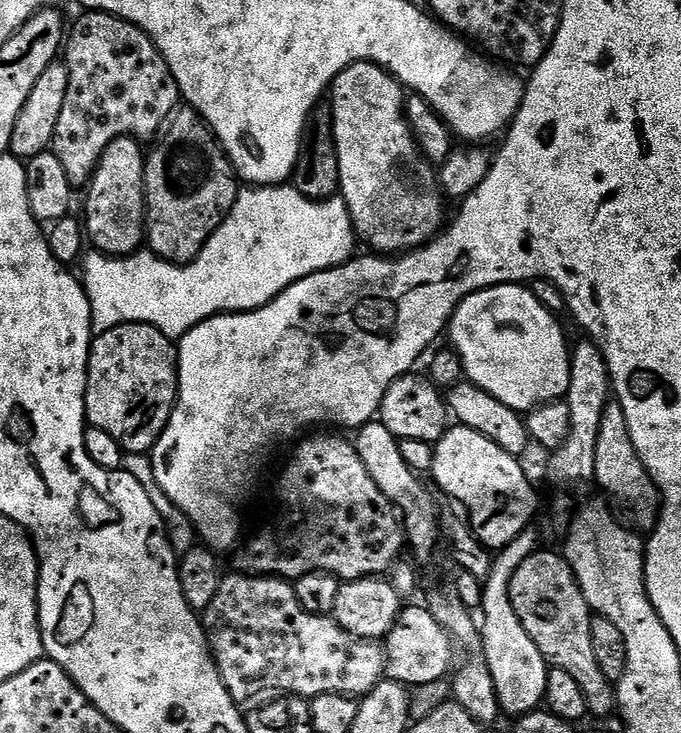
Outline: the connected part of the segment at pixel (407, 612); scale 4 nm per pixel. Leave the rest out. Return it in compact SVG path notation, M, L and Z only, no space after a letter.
M412 606L401 607L396 625L388 631L382 644L387 679L397 680L405 686L443 680L454 668L454 663L452 664L454 641L446 629L438 626L434 614L427 607L408 607Z

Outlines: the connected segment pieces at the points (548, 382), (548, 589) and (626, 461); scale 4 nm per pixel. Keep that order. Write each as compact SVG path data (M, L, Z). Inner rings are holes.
M503 284L484 288L465 298L456 308L452 323L446 332L452 341L451 347L460 355L464 375L471 383L486 390L498 402L510 406L516 412L527 414L539 404L567 397L570 386L570 340L564 337L557 317L538 298L534 298L531 287L523 284Z
M539 550L526 558L510 582L509 596L514 604L514 613L518 614L518 619L526 628L526 634L530 634L534 646L542 650L551 667L566 670L566 674L578 682L589 713L593 717L608 716L611 712L613 715L618 708L616 684L608 680L598 667L594 641L590 638L594 613L583 597L575 574L564 556L559 551Z
M609 402L606 414L602 414L602 430L598 430L594 470L595 487L600 487L608 495L607 507L619 523L631 530L651 530L656 527L656 518L660 514L660 492L656 489L652 475L648 473L648 467L640 461L640 455L634 450L634 442L630 438L630 430L626 426L619 402Z

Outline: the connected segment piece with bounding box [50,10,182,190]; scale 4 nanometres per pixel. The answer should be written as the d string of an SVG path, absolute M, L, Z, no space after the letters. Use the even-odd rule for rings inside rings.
M95 10L85 11L84 16L80 16L76 21L71 21L70 35L67 37L66 43L62 48L62 59L70 74L70 86L66 86L66 102L62 106L62 115L58 118L58 126L54 129L54 138L52 139L52 147L50 151L58 158L58 162L62 162L62 170L66 170L66 178L70 178L73 189L80 190L91 181L96 175L96 168L100 165L102 154L115 142L121 138L131 138L137 142L145 142L151 138L159 137L162 129L172 119L174 113L181 107L182 97L178 82L174 82L174 74L170 74L170 66L166 62L166 58L162 58L162 54L154 46L154 42L144 31L138 26L134 26L129 20L122 19L121 16L111 16L108 12L98 12Z

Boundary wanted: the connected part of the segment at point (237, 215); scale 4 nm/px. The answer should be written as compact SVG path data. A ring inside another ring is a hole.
M248 186L237 191L230 214L190 264L169 264L148 250L119 258L89 251L82 260L82 283L90 302L92 330L99 334L119 324L149 324L170 338L179 338L213 316L251 312L270 303L294 282L347 264L357 251L356 244L356 229L343 199L311 200L294 186Z

